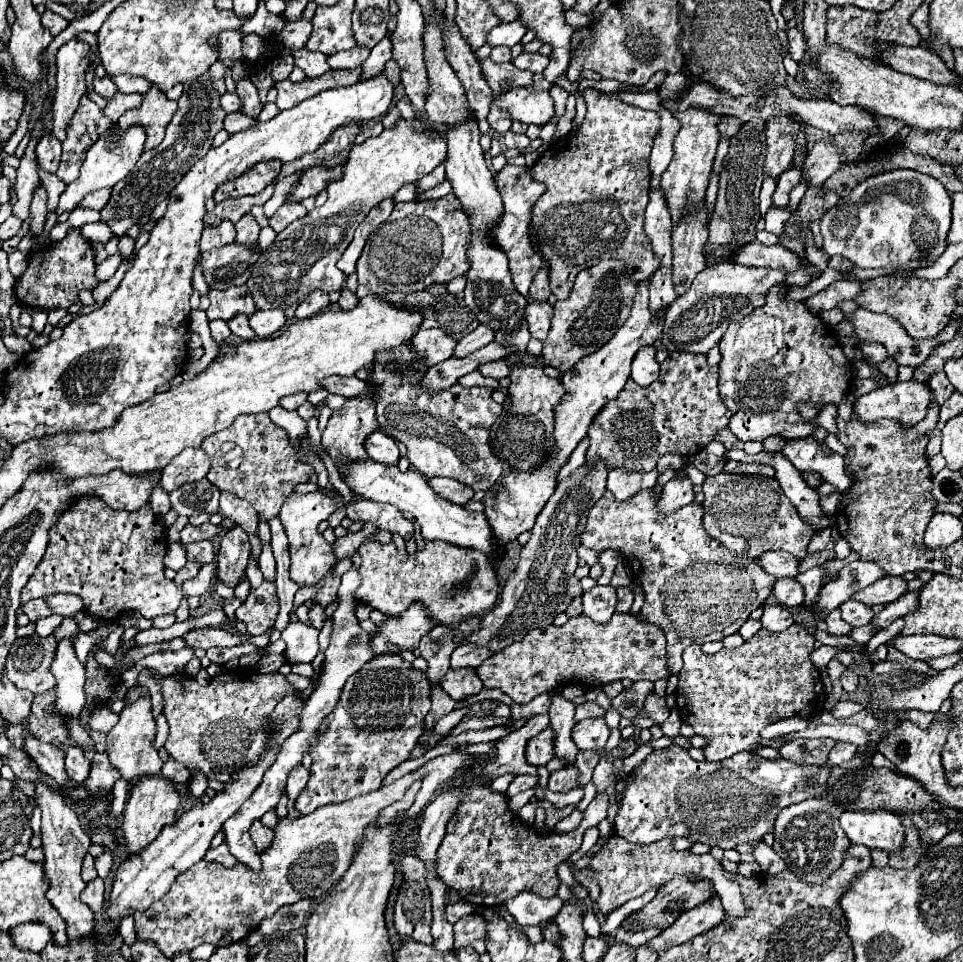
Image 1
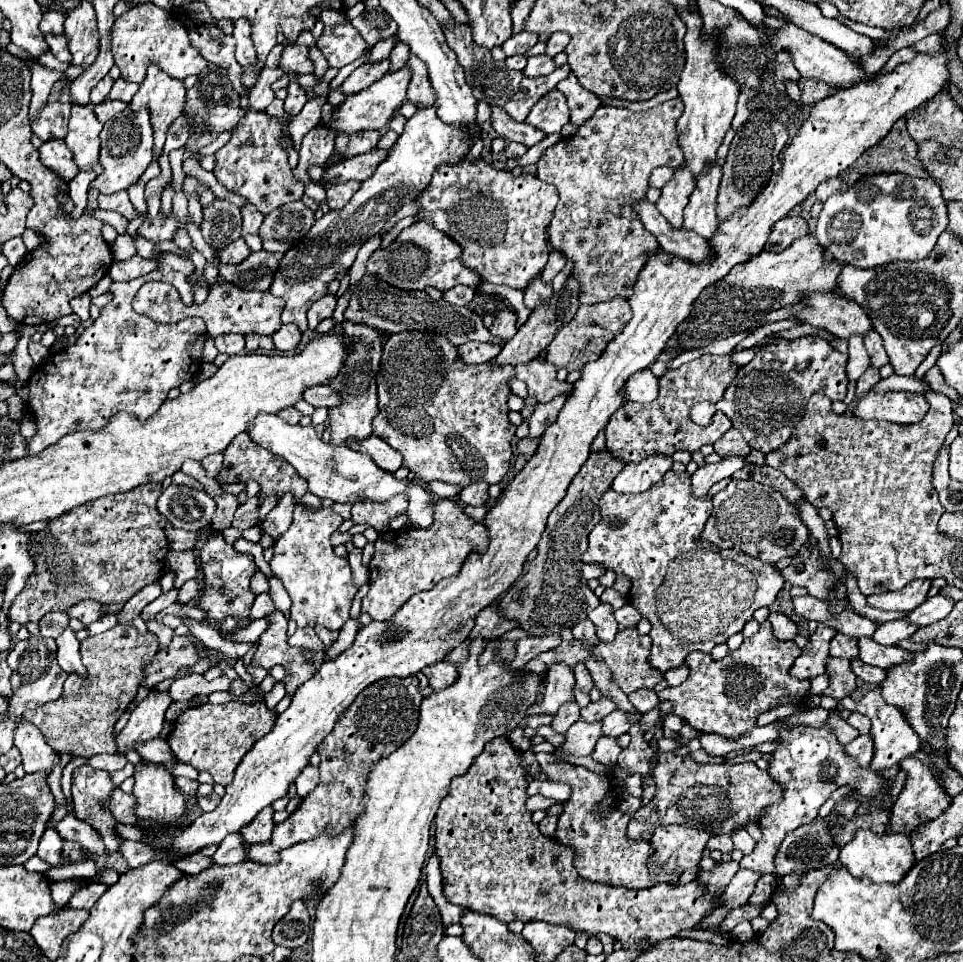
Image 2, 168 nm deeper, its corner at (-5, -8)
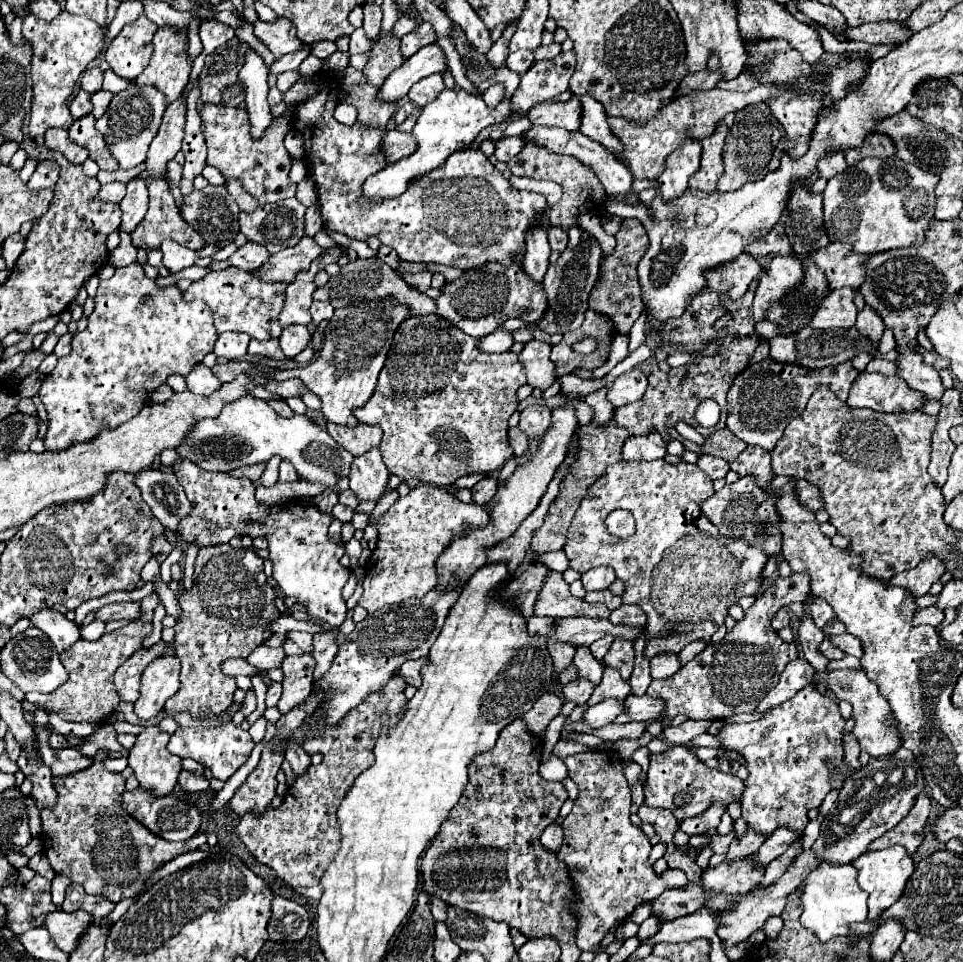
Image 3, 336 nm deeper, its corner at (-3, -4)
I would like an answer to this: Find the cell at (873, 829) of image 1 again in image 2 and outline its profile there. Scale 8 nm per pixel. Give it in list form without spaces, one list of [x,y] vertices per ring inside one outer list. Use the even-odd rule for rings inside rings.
[[[857,831],[855,839],[841,849],[839,863],[843,863],[843,867],[847,867],[855,877],[867,877],[873,883],[897,885],[915,865],[915,855],[911,841],[905,835],[883,835],[883,839],[879,839],[877,835],[871,835],[871,831]]]

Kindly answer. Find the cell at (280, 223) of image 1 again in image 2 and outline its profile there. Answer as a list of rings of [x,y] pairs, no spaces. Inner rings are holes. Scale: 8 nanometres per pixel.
[[[301,201],[277,207],[265,217],[259,229],[259,237],[263,239],[263,251],[289,251],[291,247],[295,247],[295,243],[301,243],[305,239],[313,223],[313,211]]]

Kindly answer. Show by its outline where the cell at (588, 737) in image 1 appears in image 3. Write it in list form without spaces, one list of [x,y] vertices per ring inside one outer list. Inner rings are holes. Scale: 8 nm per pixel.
[[[629,695],[623,701],[623,711],[633,719],[633,721],[647,721],[647,719],[657,719],[659,713],[663,709],[661,699],[653,699],[653,697],[637,697],[637,695]]]

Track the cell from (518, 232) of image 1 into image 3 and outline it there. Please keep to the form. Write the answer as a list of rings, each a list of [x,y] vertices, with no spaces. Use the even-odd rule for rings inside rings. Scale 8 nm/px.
[[[333,79],[329,85],[323,85],[309,101],[297,105],[295,117],[291,125],[305,139],[305,157],[313,163],[313,175],[319,185],[319,201],[323,219],[333,231],[345,233],[347,237],[355,237],[367,241],[371,235],[379,237],[383,245],[389,245],[397,251],[397,255],[405,261],[417,263],[443,263],[451,267],[459,267],[469,271],[473,267],[481,267],[489,261],[497,263],[521,263],[525,255],[525,235],[537,223],[537,215],[543,215],[547,209],[547,199],[541,193],[519,191],[511,187],[511,183],[497,171],[497,167],[479,151],[465,149],[449,155],[441,167],[433,169],[429,175],[423,175],[409,189],[395,199],[385,199],[381,205],[371,205],[367,211],[357,209],[357,201],[361,197],[361,185],[365,179],[379,169],[385,167],[385,159],[379,151],[383,129],[363,127],[363,125],[341,125],[333,119],[333,109],[337,105],[339,83]]]

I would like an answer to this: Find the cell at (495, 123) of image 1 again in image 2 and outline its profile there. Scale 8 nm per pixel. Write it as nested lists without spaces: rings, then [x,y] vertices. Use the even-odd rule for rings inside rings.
[[[561,65],[557,67],[551,75],[545,77],[523,77],[523,83],[519,85],[519,91],[507,101],[507,105],[503,107],[515,121],[525,121],[527,113],[531,111],[531,107],[549,91],[553,91],[557,87],[559,81],[567,79],[567,75],[571,73],[569,65]]]

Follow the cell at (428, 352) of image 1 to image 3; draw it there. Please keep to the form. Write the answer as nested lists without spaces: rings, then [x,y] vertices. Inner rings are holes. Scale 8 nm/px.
[[[493,331],[479,339],[479,347],[485,353],[503,353],[509,351],[511,345],[513,345],[513,337],[509,331]]]

